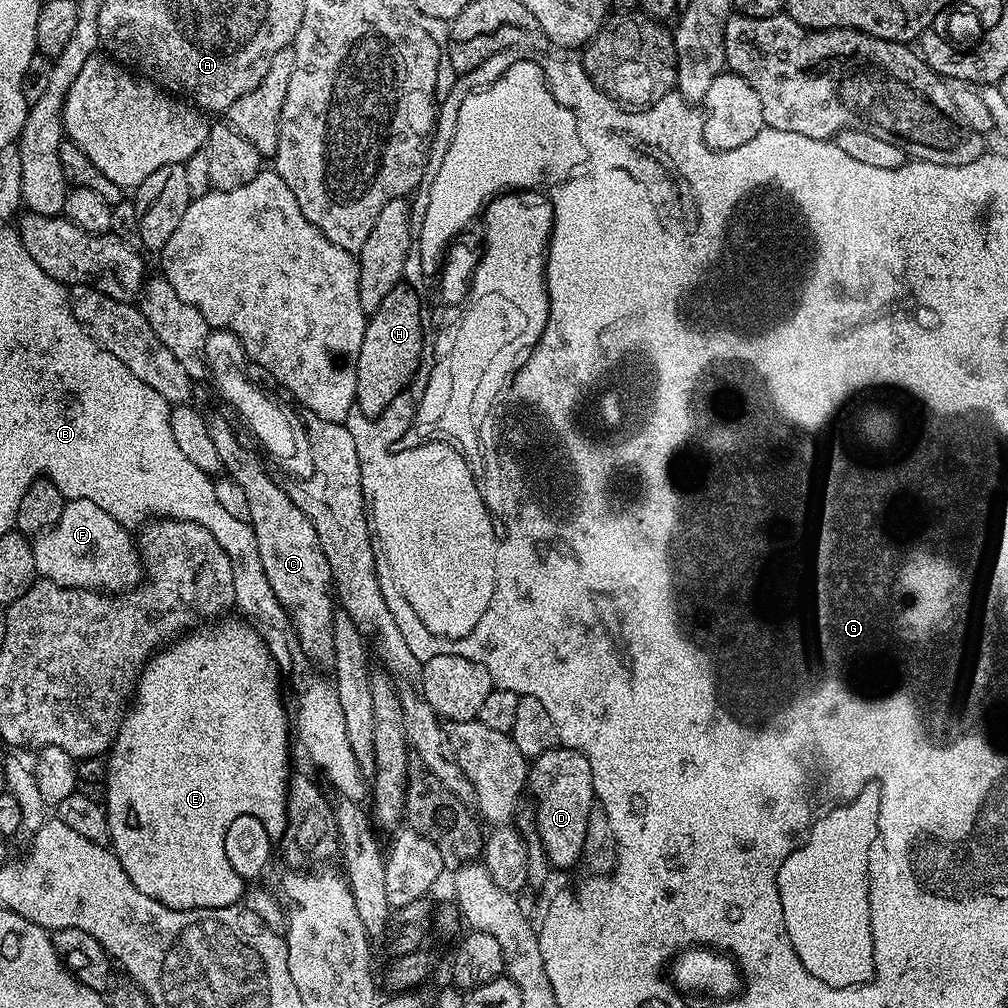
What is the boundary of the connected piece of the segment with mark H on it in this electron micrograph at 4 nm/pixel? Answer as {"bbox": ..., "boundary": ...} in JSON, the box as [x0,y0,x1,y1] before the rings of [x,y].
{"bbox":[355,282,424,416],"boundary":[[[401,282],[386,294],[382,306],[367,317],[362,338],[362,350],[358,350],[356,363],[355,407],[364,416],[380,414],[398,394],[412,383],[416,371],[422,367],[424,356],[424,316],[420,313],[420,296]]]}

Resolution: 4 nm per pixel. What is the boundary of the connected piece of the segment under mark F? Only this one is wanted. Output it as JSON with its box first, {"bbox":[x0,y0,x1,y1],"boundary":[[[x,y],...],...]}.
{"bbox":[32,500,142,594],"boundary":[[[73,500],[70,506],[65,506],[62,518],[58,518],[53,528],[32,540],[32,549],[37,573],[63,588],[123,594],[142,580],[140,554],[133,533],[89,500]]]}

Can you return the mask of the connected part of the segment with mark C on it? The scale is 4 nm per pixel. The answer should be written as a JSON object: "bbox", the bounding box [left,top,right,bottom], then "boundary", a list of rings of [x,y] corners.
{"bbox":[207,415,338,665],"boundary":[[[211,415],[207,417],[207,422],[208,433],[218,450],[223,471],[242,486],[242,491],[246,494],[250,504],[248,523],[251,524],[256,539],[262,569],[265,570],[278,602],[288,611],[296,641],[313,665],[327,665],[334,658],[332,619],[338,608],[334,603],[330,566],[326,562],[326,554],[322,554],[318,534],[314,534],[310,518],[306,518],[306,514],[302,514],[302,510],[298,510],[298,506],[290,502],[286,490],[282,490],[279,484],[272,481],[272,476],[259,455],[253,449],[251,452],[236,437],[231,422],[224,416]]]}

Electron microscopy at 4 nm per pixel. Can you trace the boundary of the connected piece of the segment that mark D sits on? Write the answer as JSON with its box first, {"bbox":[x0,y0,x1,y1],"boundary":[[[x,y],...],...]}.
{"bbox":[527,746,596,869],"boundary":[[[557,746],[535,757],[528,770],[527,791],[536,801],[538,834],[553,869],[572,868],[581,863],[586,842],[586,826],[596,800],[596,786],[590,762],[578,750]]]}

